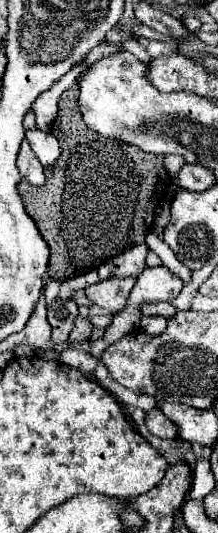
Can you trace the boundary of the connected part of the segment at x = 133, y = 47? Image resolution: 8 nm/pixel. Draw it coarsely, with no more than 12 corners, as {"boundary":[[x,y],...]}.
{"boundary":[[135,40],[116,44],[134,54],[144,63],[149,63],[150,56]]}

